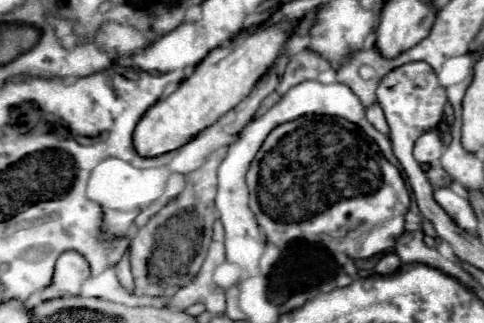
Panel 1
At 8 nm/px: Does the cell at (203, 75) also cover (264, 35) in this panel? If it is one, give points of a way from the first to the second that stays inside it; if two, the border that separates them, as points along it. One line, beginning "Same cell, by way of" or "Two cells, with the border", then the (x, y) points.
Same cell, by way of (222, 68)

